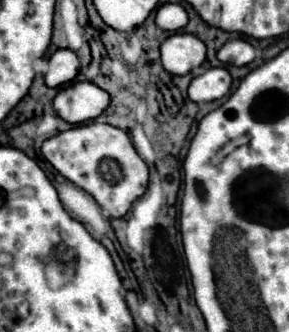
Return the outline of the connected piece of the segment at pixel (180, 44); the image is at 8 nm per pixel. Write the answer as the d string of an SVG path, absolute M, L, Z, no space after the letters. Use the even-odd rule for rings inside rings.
M189 33L169 35L161 45L161 63L171 75L191 73L205 61L205 55L205 43Z

